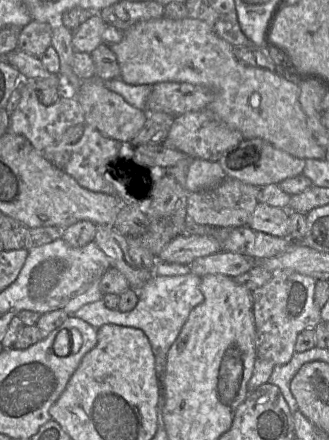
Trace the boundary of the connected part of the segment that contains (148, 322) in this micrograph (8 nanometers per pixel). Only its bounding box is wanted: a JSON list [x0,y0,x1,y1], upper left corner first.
[72,272,204,355]

